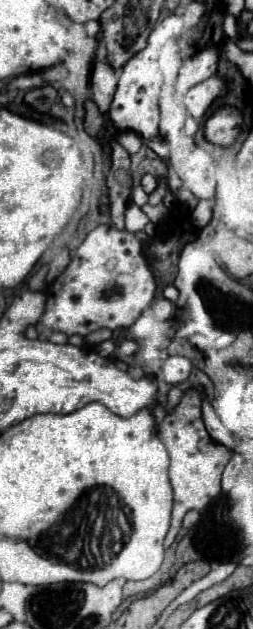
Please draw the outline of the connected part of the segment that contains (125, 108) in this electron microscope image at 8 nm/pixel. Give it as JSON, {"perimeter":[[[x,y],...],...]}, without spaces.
{"perimeter":[[[147,46],[123,66],[117,92],[109,110],[109,116],[119,132],[133,130],[139,136],[143,136],[147,142],[159,136],[159,92],[163,86],[163,74],[157,64],[149,64],[155,62],[155,58],[157,54],[153,52],[151,46]]]}

